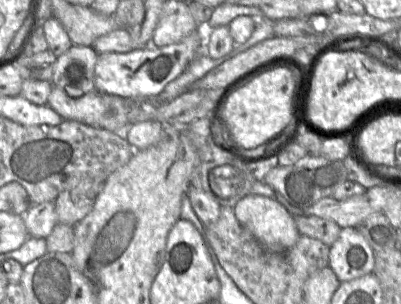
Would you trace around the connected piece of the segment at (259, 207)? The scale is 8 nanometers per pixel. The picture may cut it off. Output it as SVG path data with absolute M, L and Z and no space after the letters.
M249 194L234 207L238 222L270 251L290 250L300 237L295 219L273 198Z

